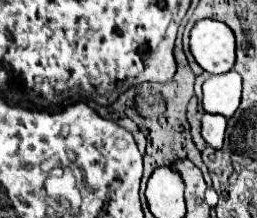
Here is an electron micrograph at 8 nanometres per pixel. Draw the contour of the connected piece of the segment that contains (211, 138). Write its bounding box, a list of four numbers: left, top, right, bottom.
[202,115,226,149]

